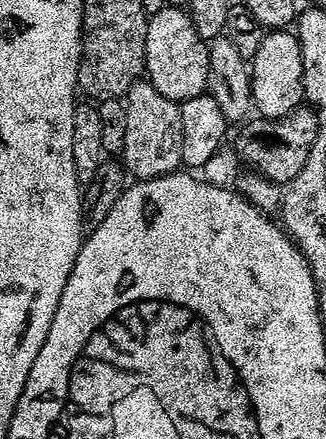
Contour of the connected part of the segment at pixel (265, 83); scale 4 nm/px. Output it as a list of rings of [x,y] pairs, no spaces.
[[[289,29],[266,30],[259,41],[259,49],[255,49],[255,57],[249,63],[249,76],[253,107],[260,118],[282,119],[296,107],[302,106],[305,97],[303,57],[296,34]]]

